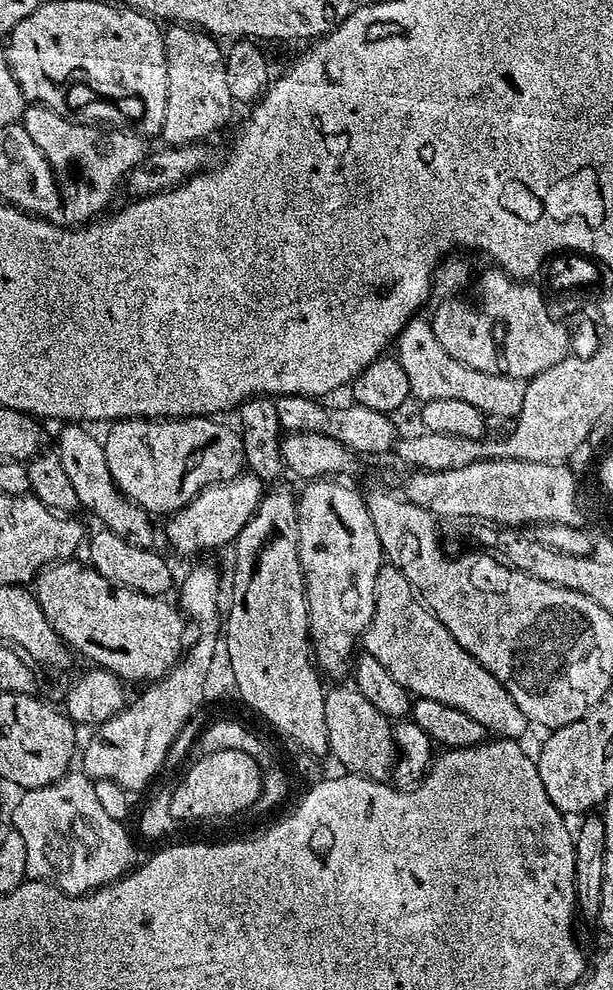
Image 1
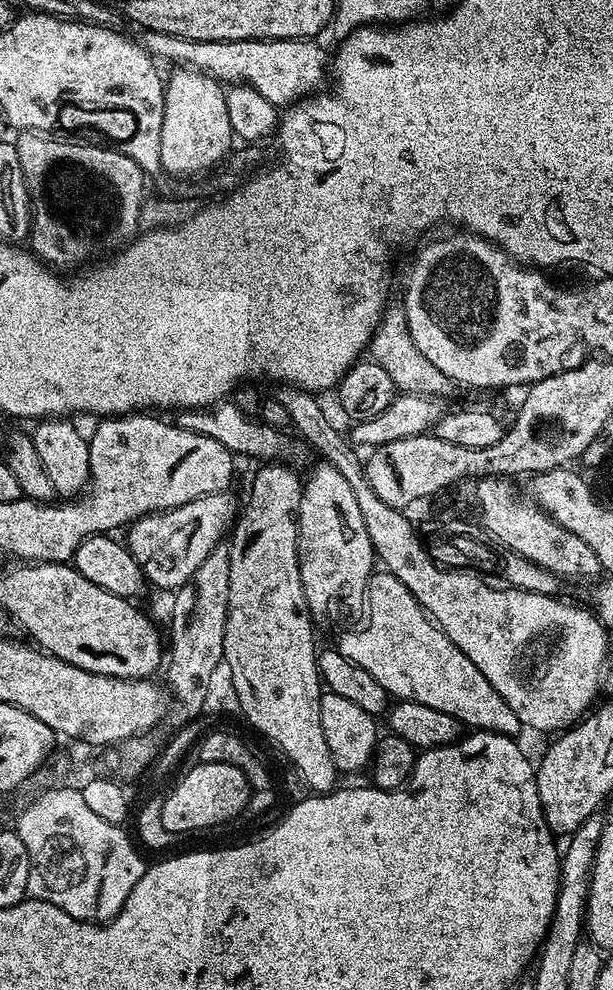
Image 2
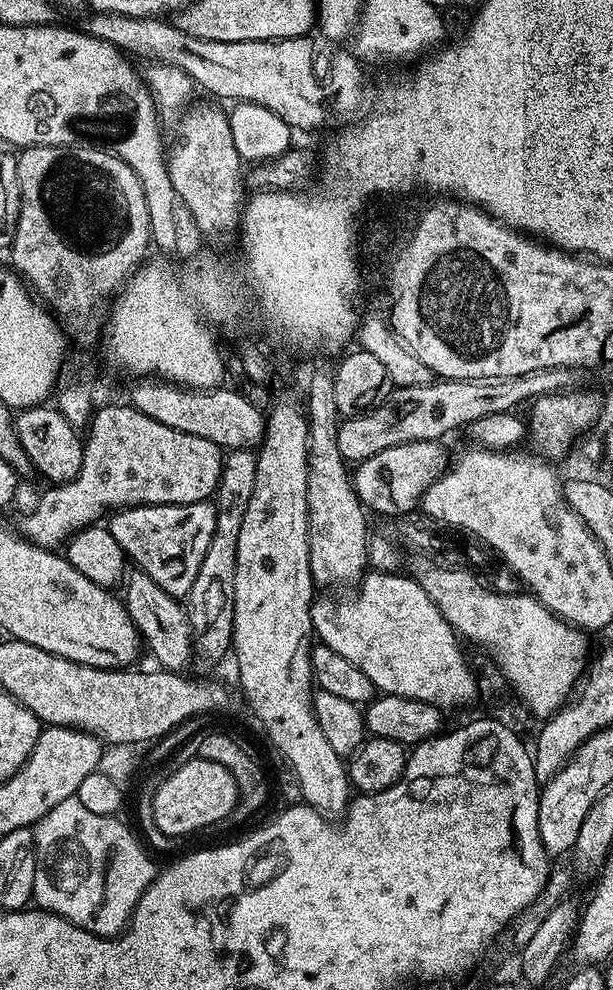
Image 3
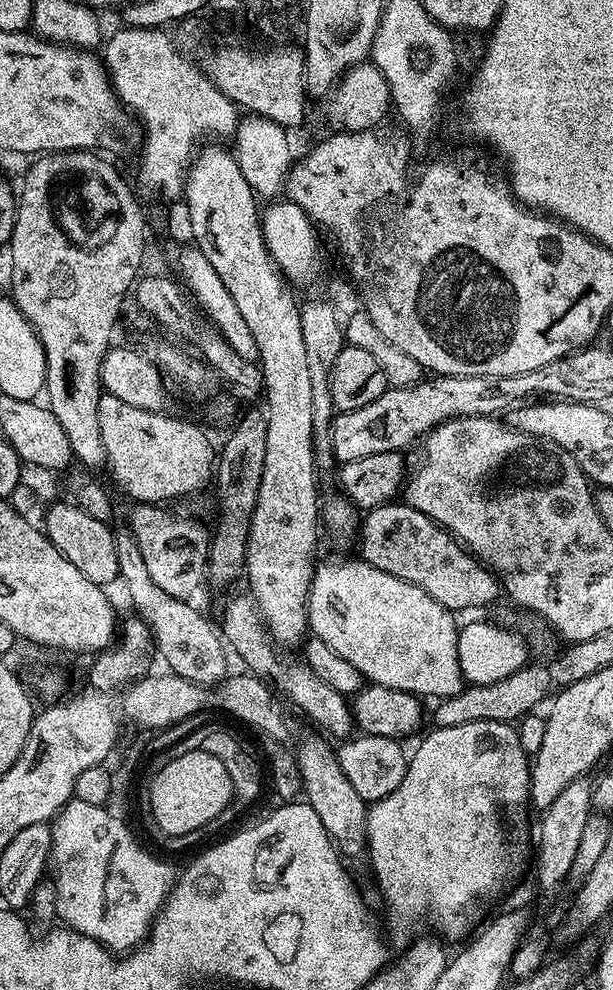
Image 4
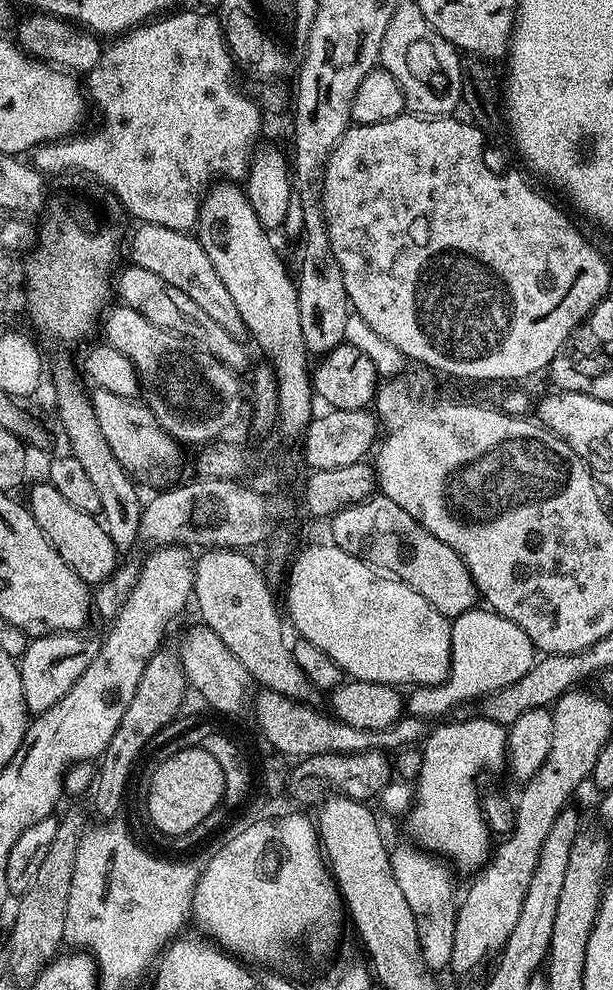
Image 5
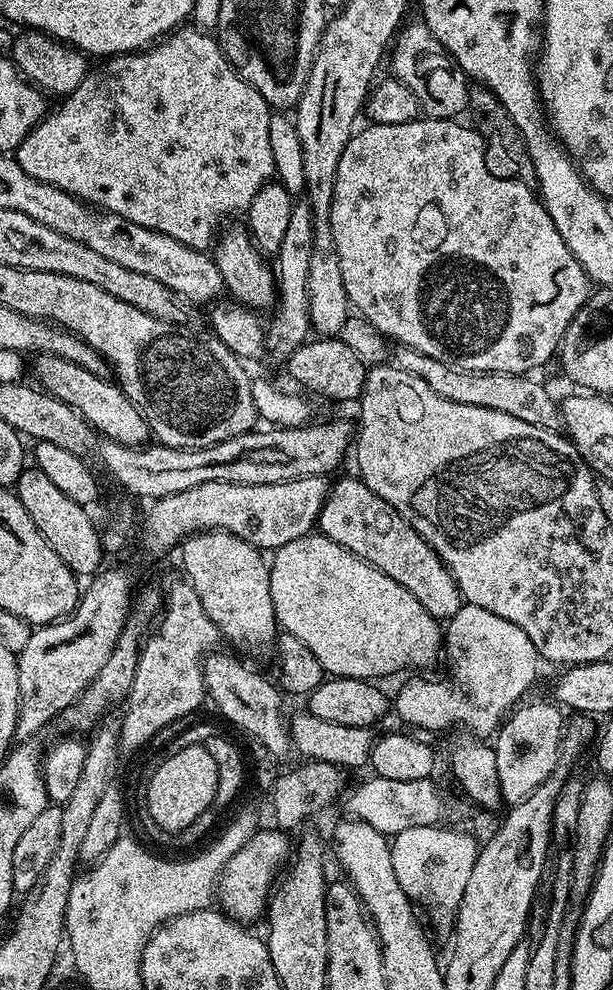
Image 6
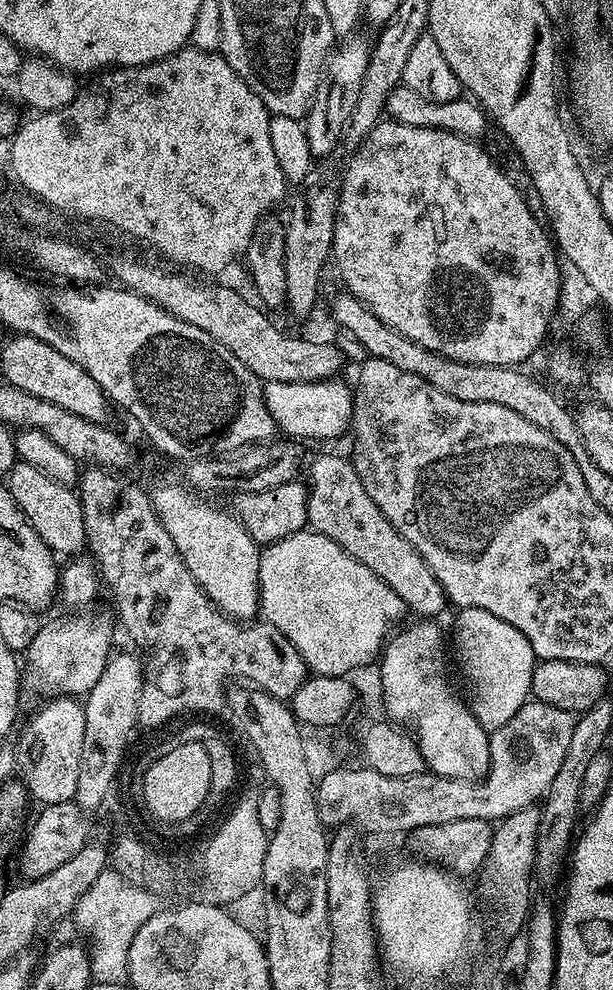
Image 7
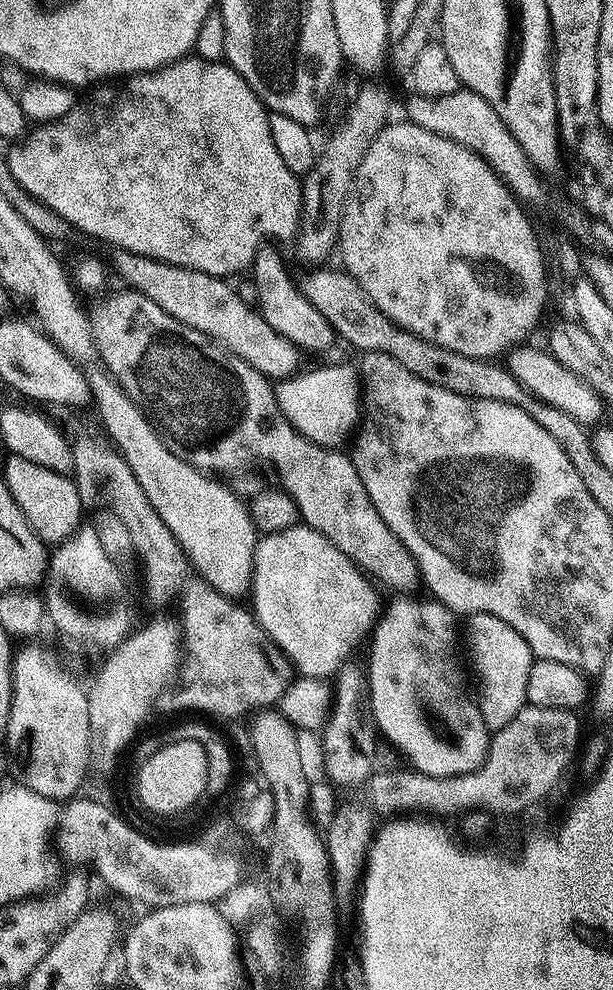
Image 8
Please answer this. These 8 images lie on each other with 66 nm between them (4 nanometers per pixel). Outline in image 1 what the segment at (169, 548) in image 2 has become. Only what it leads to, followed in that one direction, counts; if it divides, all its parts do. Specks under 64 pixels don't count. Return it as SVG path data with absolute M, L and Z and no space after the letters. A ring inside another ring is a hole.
M237 474L227 482L203 488L185 508L167 517L164 536L168 544L180 556L192 556L195 552L208 552L211 548L227 549L237 534L250 522L262 499L262 481L253 474Z

